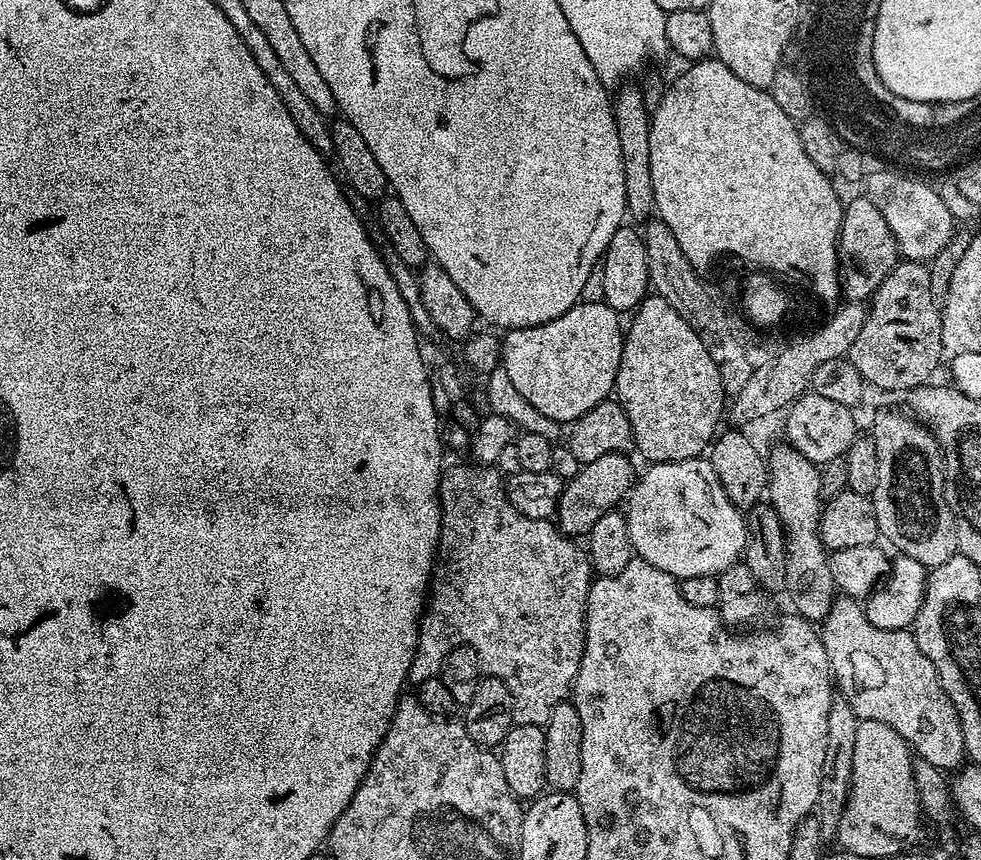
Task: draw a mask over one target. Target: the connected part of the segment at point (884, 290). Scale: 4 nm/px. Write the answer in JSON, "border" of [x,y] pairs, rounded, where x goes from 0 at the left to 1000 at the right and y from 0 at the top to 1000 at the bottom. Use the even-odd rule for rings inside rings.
{"border":[[[918,301],[911,315],[899,328],[899,333],[895,333],[895,337],[887,345],[882,378],[875,387],[875,393],[871,393],[871,402],[866,402],[862,417],[869,422],[871,430],[875,430],[875,435],[882,444],[888,450],[890,447],[891,450],[898,451],[901,456],[925,458],[931,451],[943,450],[953,438],[950,436],[953,435],[958,419],[963,417],[959,362],[959,355],[948,340],[946,307]]]}

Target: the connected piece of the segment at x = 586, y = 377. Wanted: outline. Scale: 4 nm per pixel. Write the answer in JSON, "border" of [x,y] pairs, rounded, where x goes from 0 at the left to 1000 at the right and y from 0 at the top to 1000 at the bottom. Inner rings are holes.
{"border":[[[592,351],[586,353],[581,360],[577,360],[577,365],[573,365],[569,370],[565,370],[556,377],[540,379],[539,381],[519,381],[513,387],[512,399],[510,401],[512,427],[514,428],[517,438],[520,440],[520,444],[524,444],[525,452],[532,458],[533,463],[536,463],[536,467],[548,477],[548,480],[567,488],[571,494],[582,494],[590,484],[597,481],[597,477],[606,477],[606,472],[610,472],[615,465],[621,464],[621,462],[625,459],[628,449],[630,426],[634,421],[636,388],[638,385],[637,378],[635,376],[632,378],[632,372],[634,372],[633,364],[627,363],[621,353],[597,353]]]}

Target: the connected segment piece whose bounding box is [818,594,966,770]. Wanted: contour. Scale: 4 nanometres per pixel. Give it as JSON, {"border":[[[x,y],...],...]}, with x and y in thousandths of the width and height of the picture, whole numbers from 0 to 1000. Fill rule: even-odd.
{"border":[[[859,691],[853,692],[852,699],[846,705],[846,714],[842,714],[834,734],[838,751],[842,756],[842,765],[848,776],[851,799],[876,838],[903,840],[903,844],[919,853],[926,869],[932,872],[937,883],[948,886],[948,891],[953,893],[975,895],[984,887],[983,855],[977,830],[960,802],[948,765],[944,765],[940,756],[936,756],[936,747],[929,734],[899,733],[891,728],[891,723],[883,719],[881,702]]]}

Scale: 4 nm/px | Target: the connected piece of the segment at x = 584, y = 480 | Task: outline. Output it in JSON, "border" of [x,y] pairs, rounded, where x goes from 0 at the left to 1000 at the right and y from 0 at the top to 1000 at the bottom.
{"border":[[[634,526],[630,528],[618,528],[614,533],[606,533],[606,537],[592,542],[586,556],[576,562],[575,569],[572,570],[571,580],[568,584],[567,597],[565,599],[566,608],[575,622],[584,626],[598,624],[606,609],[615,599],[625,594],[629,590],[628,585],[632,580],[635,583],[645,571],[646,552],[644,553],[644,540],[640,534],[641,531]]]}

